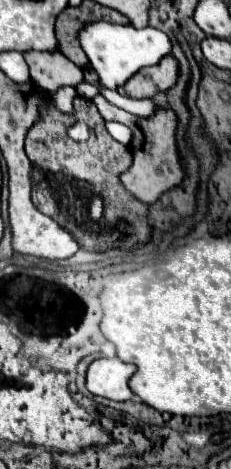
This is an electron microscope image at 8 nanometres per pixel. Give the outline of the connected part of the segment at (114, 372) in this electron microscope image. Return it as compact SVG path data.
M98 358L90 364L86 374L86 388L110 400L130 400L132 388L128 384L130 376L136 374L134 364L126 364L120 358Z

